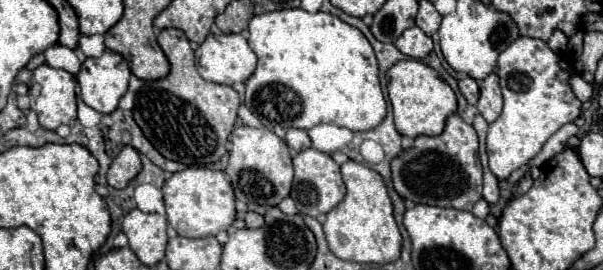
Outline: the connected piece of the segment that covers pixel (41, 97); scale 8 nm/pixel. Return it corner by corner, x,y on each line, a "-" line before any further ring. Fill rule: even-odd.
47,64
33,70
29,84
30,109
37,112
39,124
47,130
55,130
61,124
71,124
77,116
75,76
51,68

